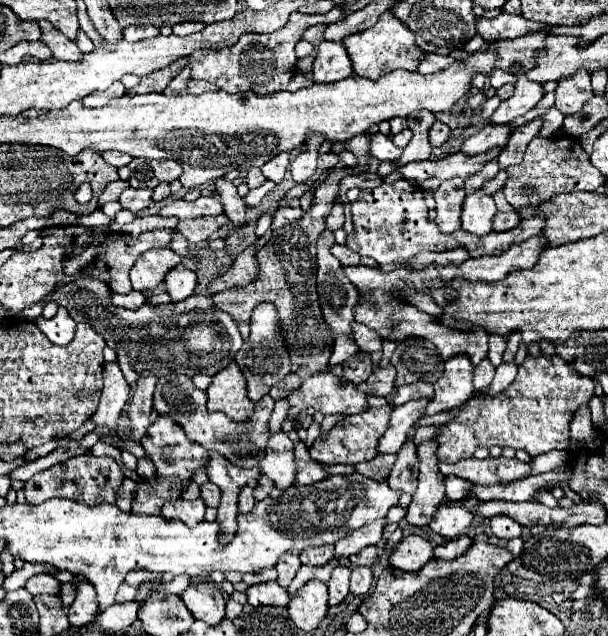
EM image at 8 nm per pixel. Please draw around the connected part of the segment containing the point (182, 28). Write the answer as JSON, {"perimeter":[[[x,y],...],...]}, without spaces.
{"perimeter":[[[188,21],[188,23],[178,23],[178,25],[174,25],[172,27],[172,31],[174,31],[174,35],[190,35],[190,33],[198,33],[198,31],[202,31],[206,25],[204,23],[194,23],[194,21]]]}

